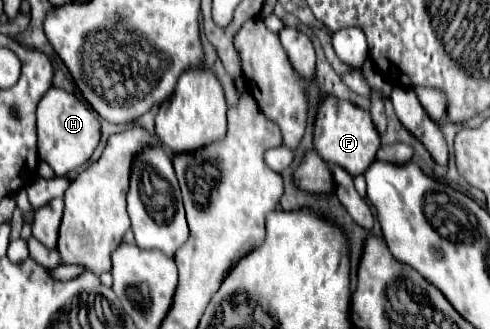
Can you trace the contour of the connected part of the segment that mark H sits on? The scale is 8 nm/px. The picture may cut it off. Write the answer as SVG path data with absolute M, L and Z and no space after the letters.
M51 86L37 106L37 134L39 158L47 162L57 176L65 176L91 158L101 138L101 122L83 98L63 88Z

